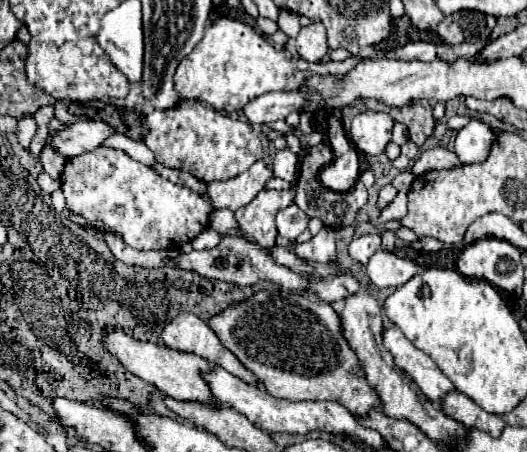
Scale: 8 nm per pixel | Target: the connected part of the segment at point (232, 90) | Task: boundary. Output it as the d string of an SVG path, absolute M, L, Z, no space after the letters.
M220 17L206 29L204 39L194 47L194 51L180 61L176 69L176 91L180 99L198 99L202 103L208 103L216 111L238 113L238 109L244 109L248 101L264 93L300 89L305 78L311 75L332 75L342 79L362 61L366 61L366 57L348 57L342 63L307 62L288 55L286 51L276 51L250 25L236 19Z

